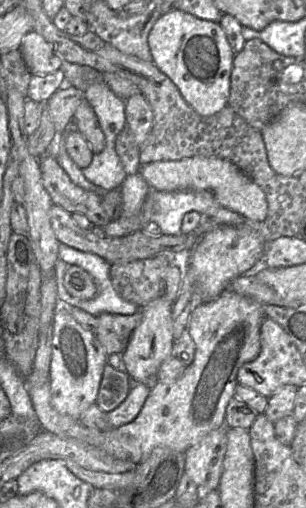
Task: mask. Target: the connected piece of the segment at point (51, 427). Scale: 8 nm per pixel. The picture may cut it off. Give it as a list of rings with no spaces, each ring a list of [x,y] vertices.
[[[229,289],[211,302],[196,303],[187,326],[195,345],[192,363],[173,383],[152,382],[148,397],[134,421],[105,432],[86,428],[77,419],[57,412],[51,403],[49,378],[45,382],[41,373],[32,371],[25,381],[41,431],[78,439],[116,459],[135,464],[145,460],[156,447],[185,452],[211,431],[226,427],[226,407],[235,397],[238,370],[259,356],[260,328],[265,318],[257,302]]]

